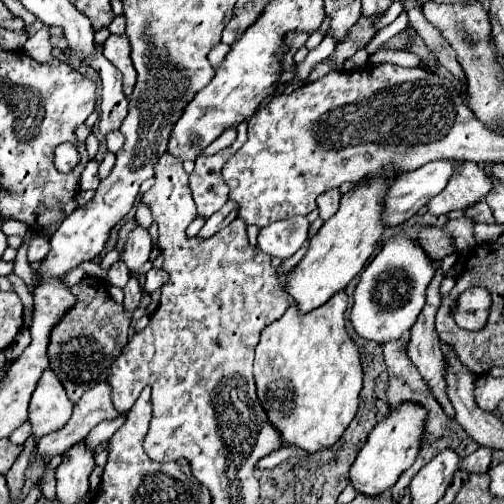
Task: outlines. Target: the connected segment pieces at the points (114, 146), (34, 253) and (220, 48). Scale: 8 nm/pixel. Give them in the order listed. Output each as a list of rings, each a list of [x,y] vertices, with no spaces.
[[[115,131],[115,133],[109,133],[107,135],[107,149],[111,153],[117,153],[123,147],[123,143],[125,143],[125,137],[123,137],[121,131]]]
[[[35,237],[35,239],[31,241],[31,245],[29,245],[27,257],[29,257],[29,261],[39,261],[39,259],[43,259],[47,253],[49,253],[49,243],[47,243],[43,237]]]
[[[219,43],[219,45],[215,45],[215,47],[211,49],[211,53],[209,53],[209,63],[211,63],[213,69],[219,69],[219,67],[221,67],[221,63],[225,61],[229,49],[231,49],[231,47],[229,47],[229,45],[223,45],[223,43]]]

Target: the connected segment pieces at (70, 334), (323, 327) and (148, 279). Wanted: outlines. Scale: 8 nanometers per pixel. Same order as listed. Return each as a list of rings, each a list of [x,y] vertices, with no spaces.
[[[83,277],[71,287],[71,293],[75,295],[75,305],[59,319],[55,329],[51,329],[47,357],[51,371],[67,389],[69,399],[77,403],[87,389],[99,381],[107,381],[109,369],[115,357],[119,357],[119,349],[127,343],[131,313],[125,313],[123,305],[111,299],[107,283],[99,277]]]
[[[345,291],[335,293],[335,297],[331,297],[325,305],[305,315],[301,315],[297,305],[293,303],[289,305],[281,319],[273,321],[271,325],[267,325],[267,329],[263,329],[255,349],[253,373],[257,383],[257,395],[263,409],[269,415],[269,421],[279,429],[283,441],[309,453],[333,445],[343,435],[359,407],[363,367],[361,353],[345,329],[345,309],[347,309]]]
[[[151,269],[147,275],[145,275],[145,291],[147,293],[153,293],[157,289],[161,289],[169,279],[169,273],[165,269]]]

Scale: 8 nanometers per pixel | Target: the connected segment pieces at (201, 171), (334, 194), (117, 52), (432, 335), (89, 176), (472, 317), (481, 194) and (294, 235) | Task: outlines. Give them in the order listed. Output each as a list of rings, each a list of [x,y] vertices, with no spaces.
[[[239,123],[237,139],[231,147],[221,149],[215,155],[201,155],[195,159],[195,169],[189,175],[189,187],[193,191],[193,199],[197,205],[197,215],[209,217],[217,209],[221,209],[227,201],[227,185],[221,177],[223,165],[229,157],[247,141],[247,123]]]
[[[339,189],[325,191],[323,195],[317,197],[317,209],[319,209],[319,217],[321,217],[323,221],[327,221],[327,219],[339,209],[339,199],[341,199]]]
[[[109,35],[107,41],[103,43],[103,55],[123,73],[123,87],[125,87],[127,97],[131,95],[131,91],[135,87],[135,79],[137,79],[129,51],[131,51],[129,39],[125,35]]]
[[[431,261],[431,263],[435,265],[435,277],[431,279],[431,285],[427,287],[427,305],[423,307],[423,313],[419,313],[415,325],[411,327],[411,337],[409,337],[409,349],[407,349],[407,353],[409,353],[409,359],[413,361],[413,365],[419,369],[421,377],[429,383],[433,395],[435,395],[437,401],[443,405],[443,409],[447,411],[447,415],[453,417],[451,403],[447,401],[447,395],[445,395],[445,381],[443,381],[443,353],[441,353],[441,345],[439,345],[441,341],[439,341],[437,331],[435,331],[435,313],[437,313],[437,309],[439,309],[439,305],[441,305],[439,285],[441,285],[441,281],[443,281],[445,275],[443,275],[439,263],[435,263],[435,261]]]
[[[95,159],[87,163],[87,167],[81,173],[81,191],[97,189],[97,185],[99,185],[99,181],[97,181],[97,169],[99,169],[99,163]]]
[[[473,287],[461,293],[457,299],[457,309],[455,309],[455,323],[467,331],[477,331],[485,325],[487,315],[491,307],[491,297],[487,289],[483,287]]]
[[[459,161],[447,187],[427,203],[429,213],[439,217],[451,211],[465,211],[483,201],[487,193],[491,193],[491,185],[493,181],[477,163]]]
[[[291,217],[283,221],[275,221],[261,229],[259,233],[259,249],[269,253],[271,257],[287,259],[297,253],[297,249],[305,243],[309,231],[307,217]]]

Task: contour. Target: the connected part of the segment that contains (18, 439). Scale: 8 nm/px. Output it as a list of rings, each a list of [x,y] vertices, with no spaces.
[[[27,421],[27,423],[23,423],[19,429],[15,429],[13,433],[11,433],[11,443],[19,443],[19,445],[23,445],[25,443],[25,439],[29,437],[29,433],[31,433],[31,423]]]

